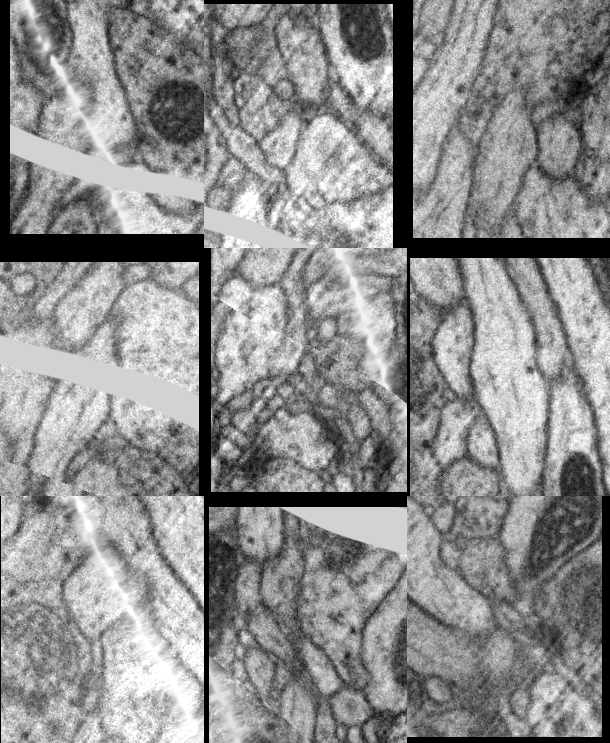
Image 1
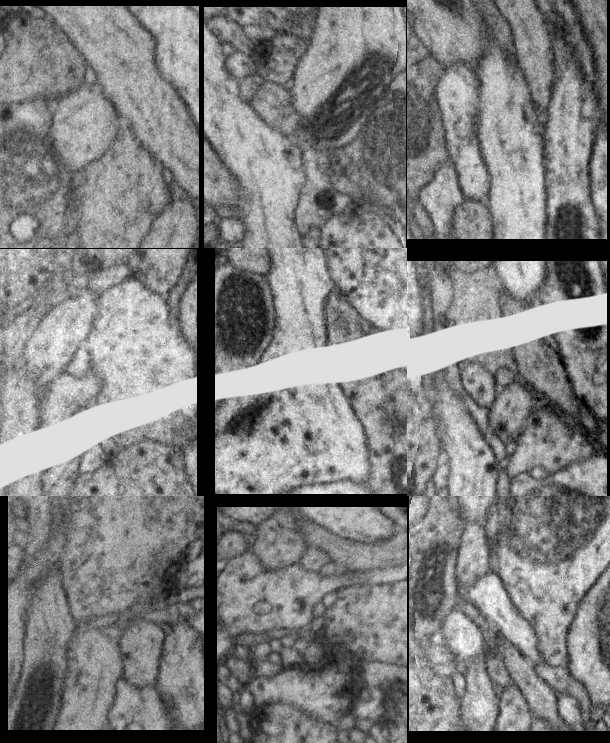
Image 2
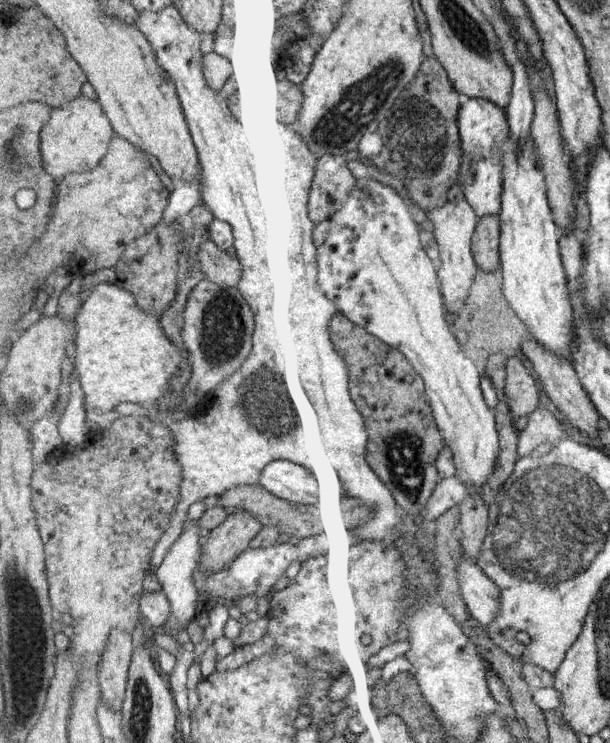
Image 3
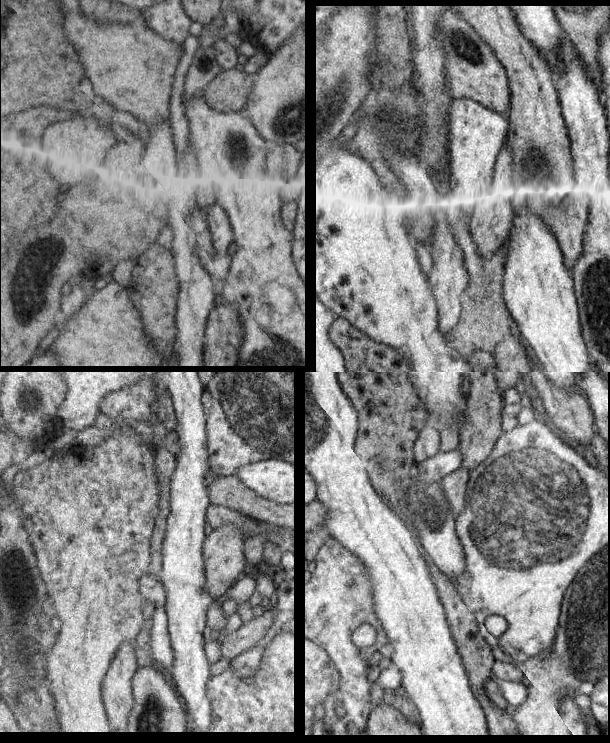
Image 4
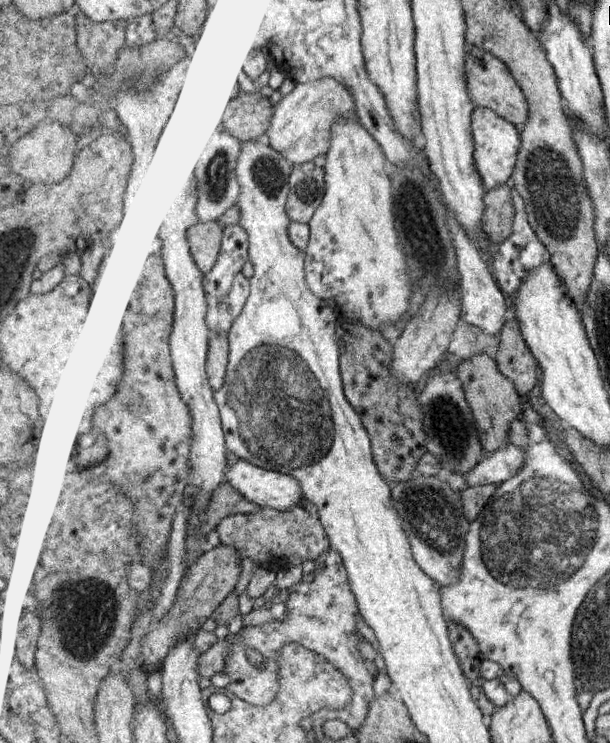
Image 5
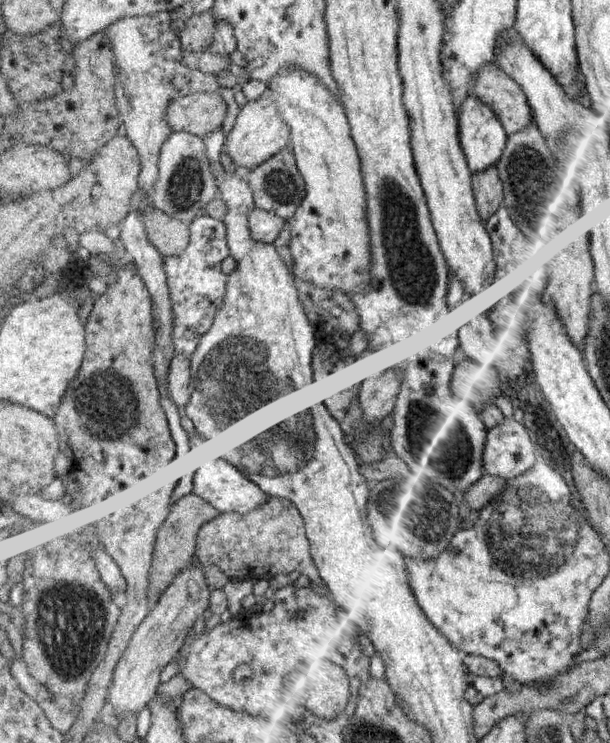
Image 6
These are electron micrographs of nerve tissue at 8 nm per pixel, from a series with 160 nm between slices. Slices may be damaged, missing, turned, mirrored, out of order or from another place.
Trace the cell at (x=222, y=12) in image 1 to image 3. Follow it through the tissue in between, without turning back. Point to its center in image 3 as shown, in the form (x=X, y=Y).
(x=487, y=249)

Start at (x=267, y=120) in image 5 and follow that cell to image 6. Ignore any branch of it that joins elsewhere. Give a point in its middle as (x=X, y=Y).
(x=202, y=114)

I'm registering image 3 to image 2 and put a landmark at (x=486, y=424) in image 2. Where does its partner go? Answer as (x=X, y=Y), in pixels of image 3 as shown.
(x=496, y=406)

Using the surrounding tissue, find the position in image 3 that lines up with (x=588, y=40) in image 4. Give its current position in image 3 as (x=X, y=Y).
(x=598, y=43)

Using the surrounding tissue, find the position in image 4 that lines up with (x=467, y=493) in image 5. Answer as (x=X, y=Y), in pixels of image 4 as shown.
(x=452, y=472)

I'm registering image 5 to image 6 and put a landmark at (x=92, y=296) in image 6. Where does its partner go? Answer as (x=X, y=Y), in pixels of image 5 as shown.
(x=84, y=288)

